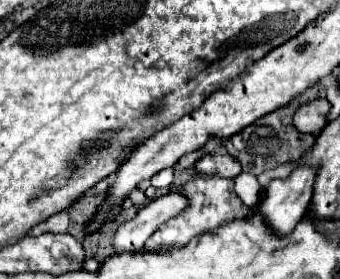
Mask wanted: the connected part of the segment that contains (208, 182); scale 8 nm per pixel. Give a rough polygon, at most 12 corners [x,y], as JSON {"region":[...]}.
{"region":[[195,177],[191,205],[163,223],[143,251],[185,247],[193,237],[245,219],[225,177]]}

